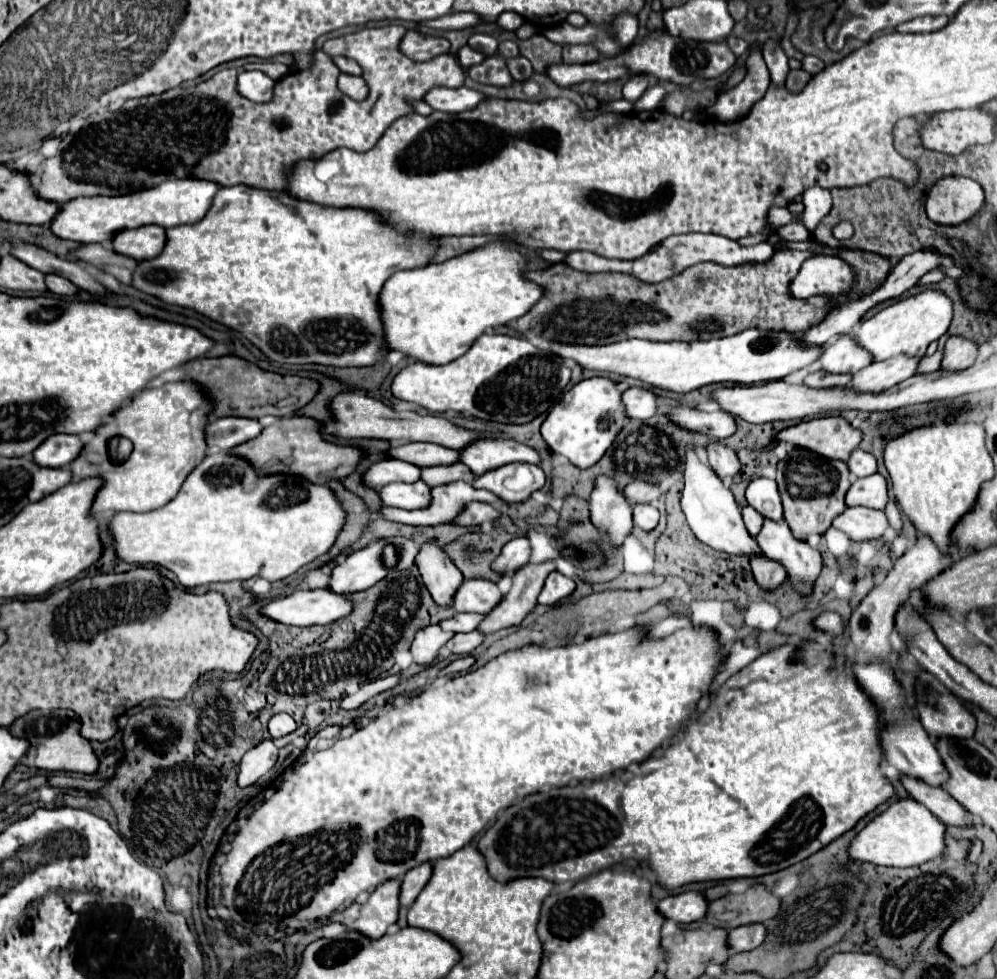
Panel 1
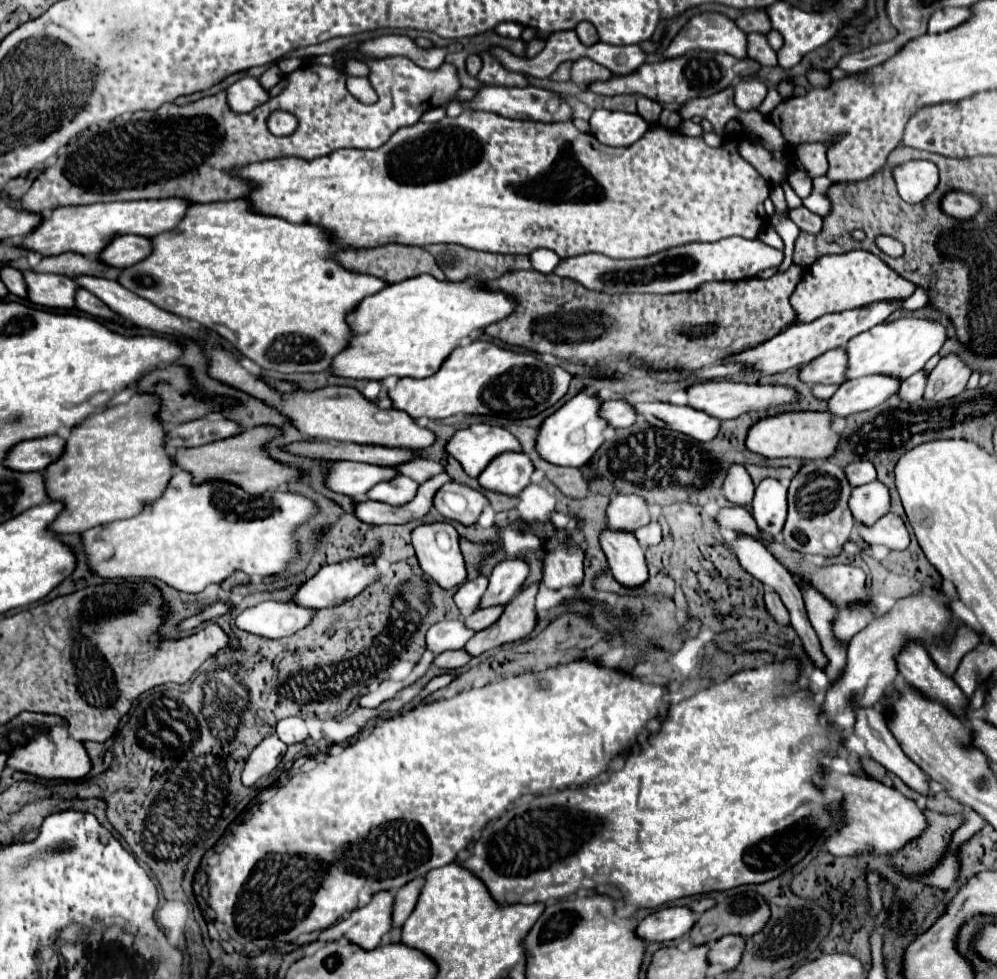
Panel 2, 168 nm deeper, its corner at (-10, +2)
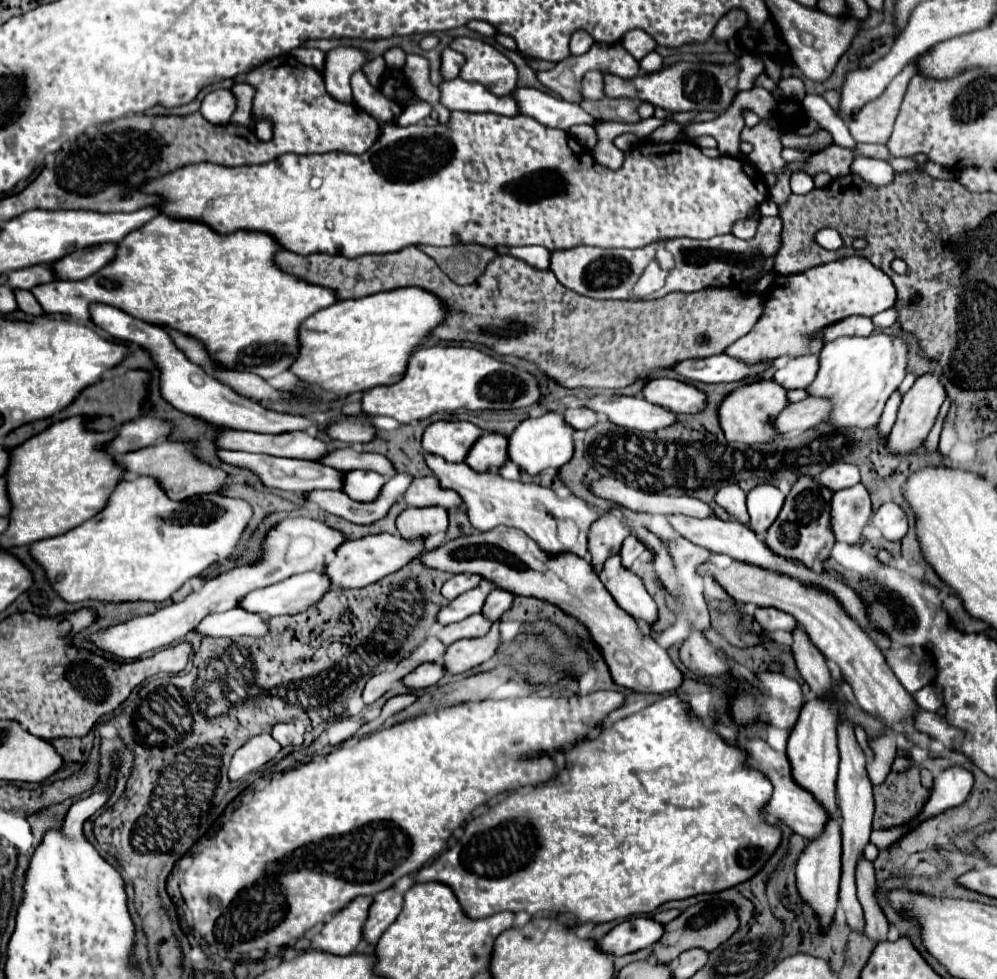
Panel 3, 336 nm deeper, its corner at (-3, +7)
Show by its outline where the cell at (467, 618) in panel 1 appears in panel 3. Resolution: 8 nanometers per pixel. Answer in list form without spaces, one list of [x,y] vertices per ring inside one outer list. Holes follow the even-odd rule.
[[[493,589],[481,609],[481,613],[485,613],[485,617],[489,617],[489,621],[497,621],[501,619],[501,615],[511,607],[511,601],[513,601],[513,595],[509,591],[503,591],[503,589]]]

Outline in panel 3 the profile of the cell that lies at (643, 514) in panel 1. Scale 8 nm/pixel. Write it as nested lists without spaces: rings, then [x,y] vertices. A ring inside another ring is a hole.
[[[629,535],[629,537],[623,541],[623,547],[621,547],[623,565],[625,565],[625,567],[631,567],[631,563],[633,563],[633,561],[643,553],[643,551],[647,551],[645,543],[643,543],[643,541],[639,541],[637,537]]]

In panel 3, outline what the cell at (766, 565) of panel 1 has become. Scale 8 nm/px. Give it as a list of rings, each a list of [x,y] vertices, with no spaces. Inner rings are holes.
[[[757,607],[757,609],[753,611],[753,617],[755,617],[755,619],[759,621],[759,625],[761,625],[765,631],[769,631],[769,633],[773,633],[773,631],[777,631],[777,629],[793,631],[795,625],[797,625],[797,621],[793,621],[793,617],[789,617],[789,613],[781,613],[779,609],[761,609],[761,607]]]

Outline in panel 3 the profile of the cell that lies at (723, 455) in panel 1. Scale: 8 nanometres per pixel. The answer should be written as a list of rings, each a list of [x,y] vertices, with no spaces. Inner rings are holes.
[[[737,483],[721,487],[715,495],[715,503],[725,507],[733,517],[739,517],[743,523],[749,521],[747,505],[745,505],[745,491]]]

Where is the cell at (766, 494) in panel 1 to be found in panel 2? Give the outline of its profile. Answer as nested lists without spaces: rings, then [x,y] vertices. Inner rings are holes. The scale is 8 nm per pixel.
[[[766,478],[758,484],[752,500],[752,516],[762,532],[772,538],[780,536],[786,518],[786,488],[778,480]]]

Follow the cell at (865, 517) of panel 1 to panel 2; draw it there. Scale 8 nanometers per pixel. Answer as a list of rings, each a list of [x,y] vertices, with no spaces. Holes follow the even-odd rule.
[[[892,512],[882,516],[872,526],[858,526],[858,528],[860,528],[860,536],[870,546],[882,544],[890,550],[906,550],[910,544],[910,534],[904,526],[904,520]]]

